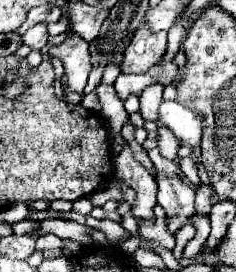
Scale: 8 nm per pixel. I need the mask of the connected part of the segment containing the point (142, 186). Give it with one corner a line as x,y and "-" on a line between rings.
126,145
122,153
114,157
114,175
122,179
128,187
136,191
136,201
130,209
130,215
136,221
152,221
156,205
156,181
152,175
134,159
130,147

